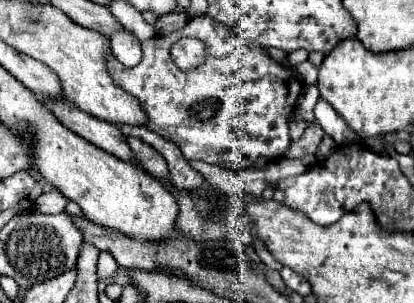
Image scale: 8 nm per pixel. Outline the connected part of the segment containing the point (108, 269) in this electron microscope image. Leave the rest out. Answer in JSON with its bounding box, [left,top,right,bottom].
[98,252,118,280]

